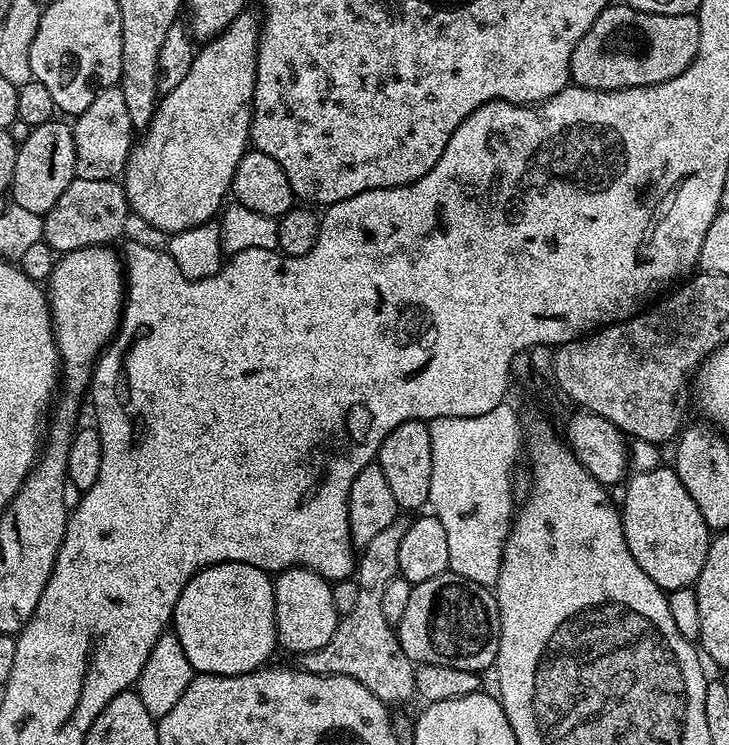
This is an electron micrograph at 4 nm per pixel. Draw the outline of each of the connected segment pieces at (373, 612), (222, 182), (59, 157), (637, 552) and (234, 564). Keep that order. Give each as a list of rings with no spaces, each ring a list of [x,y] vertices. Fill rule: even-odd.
[[[397,518],[390,526],[386,526],[386,530],[382,530],[373,541],[363,545],[362,555],[359,557],[354,573],[354,578],[358,582],[358,606],[354,606],[354,610],[350,610],[350,614],[337,619],[334,634],[330,638],[330,642],[326,642],[326,646],[313,652],[305,652],[298,660],[299,667],[303,668],[305,672],[313,672],[319,676],[345,676],[354,678],[354,682],[362,682],[362,686],[366,686],[366,690],[370,690],[370,694],[374,694],[389,706],[404,704],[408,699],[416,696],[414,674],[417,665],[413,664],[410,658],[406,658],[400,640],[396,637],[394,625],[386,622],[386,617],[382,614],[382,590],[386,590],[386,582],[393,580],[399,573],[398,546],[402,546],[402,538],[406,534],[408,526],[407,519]]]
[[[245,10],[216,37],[207,41],[197,51],[182,83],[159,97],[154,118],[143,129],[141,136],[144,137],[141,140],[139,137],[133,143],[122,177],[124,193],[129,209],[135,215],[137,212],[150,227],[165,234],[188,231],[209,223],[213,219],[212,215],[225,207],[232,191],[234,170],[238,170],[238,162],[242,162],[245,152],[250,148],[261,23],[257,13],[255,16],[252,10]]]
[[[54,118],[42,126],[31,129],[28,137],[19,141],[16,160],[12,164],[11,203],[43,217],[52,209],[54,202],[62,198],[66,186],[70,186],[70,182],[75,179],[76,147],[72,137],[72,124],[63,124],[60,118]]]
[[[675,467],[648,468],[637,476],[629,475],[623,488],[624,533],[634,562],[650,574],[659,588],[668,592],[693,587],[706,562],[710,530],[698,506],[694,506],[694,498],[690,498],[686,486],[682,486],[682,478],[678,478]]]
[[[237,560],[204,568],[194,574],[194,578],[186,582],[182,594],[178,594],[170,628],[178,638],[193,673],[205,676],[241,676],[255,672],[271,661],[268,659],[271,658],[272,651],[277,651],[278,648],[273,577],[258,566]]]

